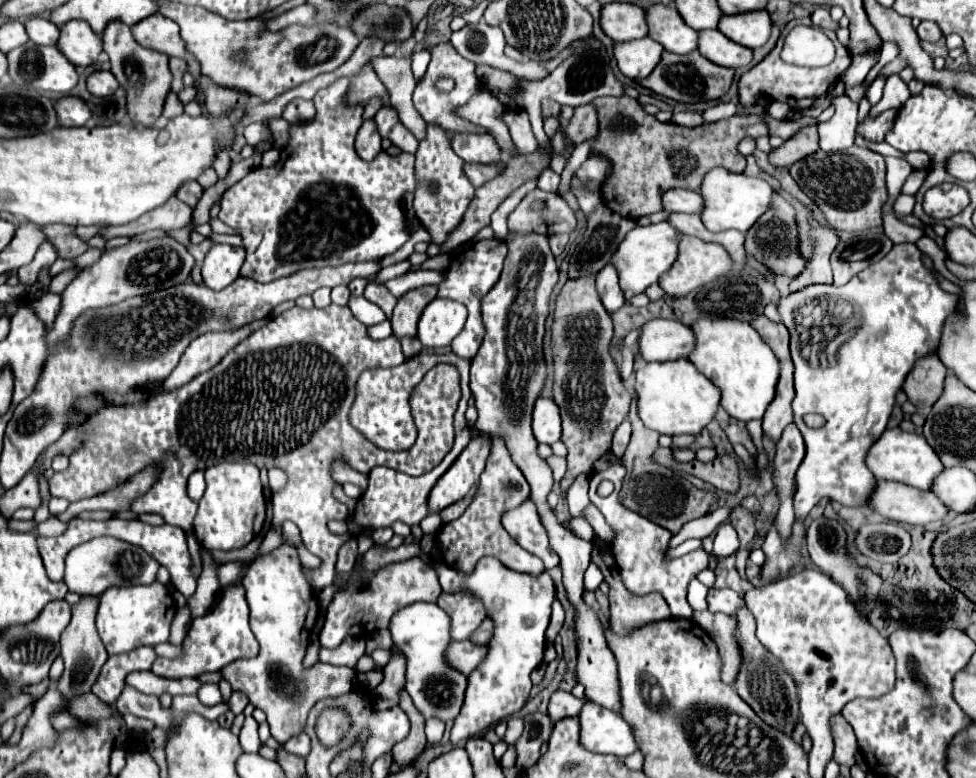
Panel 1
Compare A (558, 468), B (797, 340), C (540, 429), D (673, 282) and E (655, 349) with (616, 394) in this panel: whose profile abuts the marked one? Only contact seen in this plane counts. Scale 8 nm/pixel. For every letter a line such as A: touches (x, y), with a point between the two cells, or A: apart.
A: touches (566, 469)
B: apart
C: touches (560, 416)
D: apart
E: apart

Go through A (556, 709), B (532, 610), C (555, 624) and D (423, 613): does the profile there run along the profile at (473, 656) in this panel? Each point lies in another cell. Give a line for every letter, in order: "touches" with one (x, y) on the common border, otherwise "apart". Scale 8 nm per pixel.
A: apart
B: touches (480, 661)
C: apart
D: touches (449, 665)

